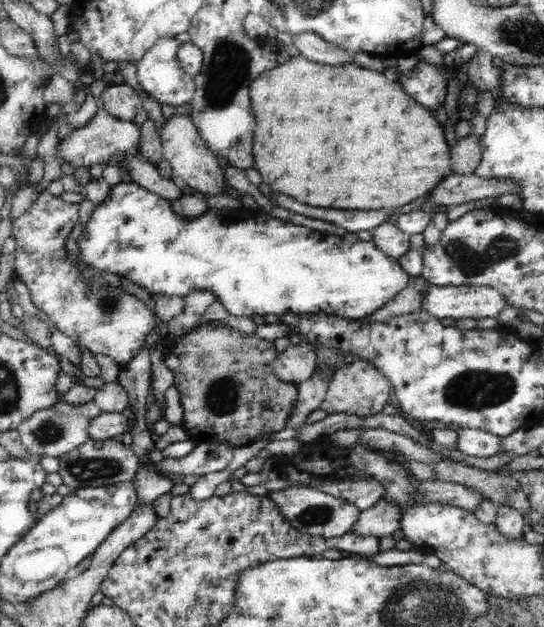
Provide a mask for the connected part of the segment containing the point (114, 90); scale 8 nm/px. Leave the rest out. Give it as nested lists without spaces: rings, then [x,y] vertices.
[[[123,82],[108,85],[101,99],[106,111],[121,120],[132,121],[142,109],[142,100],[137,91]]]

